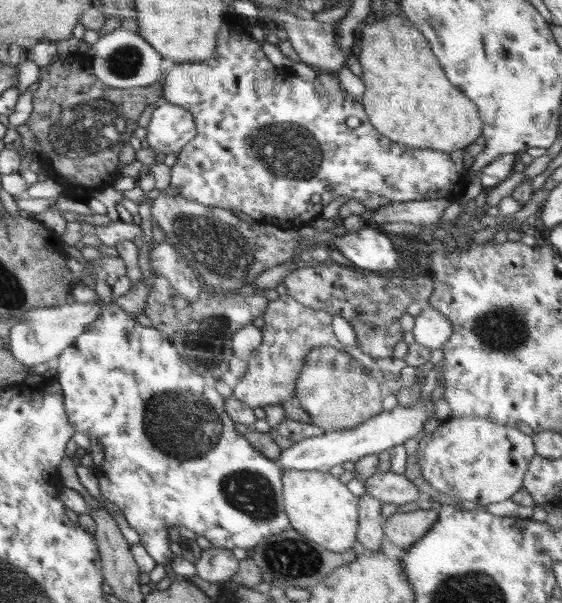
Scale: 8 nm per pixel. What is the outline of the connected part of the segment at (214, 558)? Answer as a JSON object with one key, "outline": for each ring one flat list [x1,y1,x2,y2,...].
{"outline":[[211,547,201,551,201,557,195,563,196,574,209,583,217,581,229,581,239,569,239,560,233,555,230,549]]}

